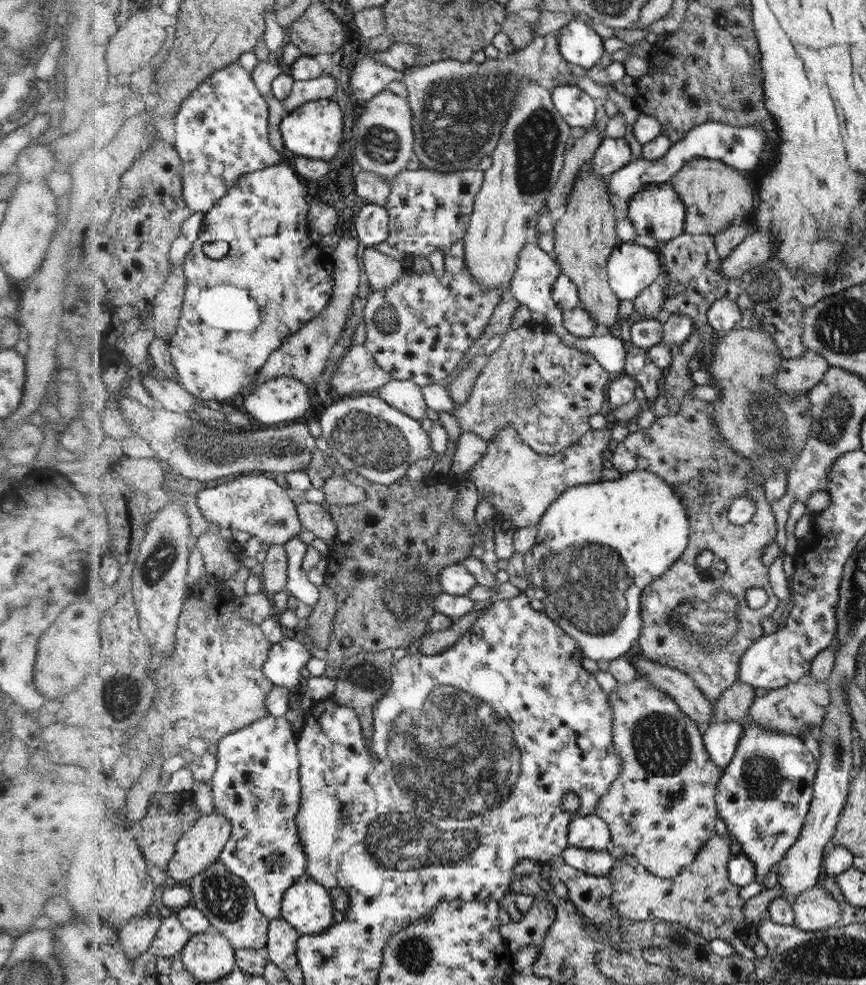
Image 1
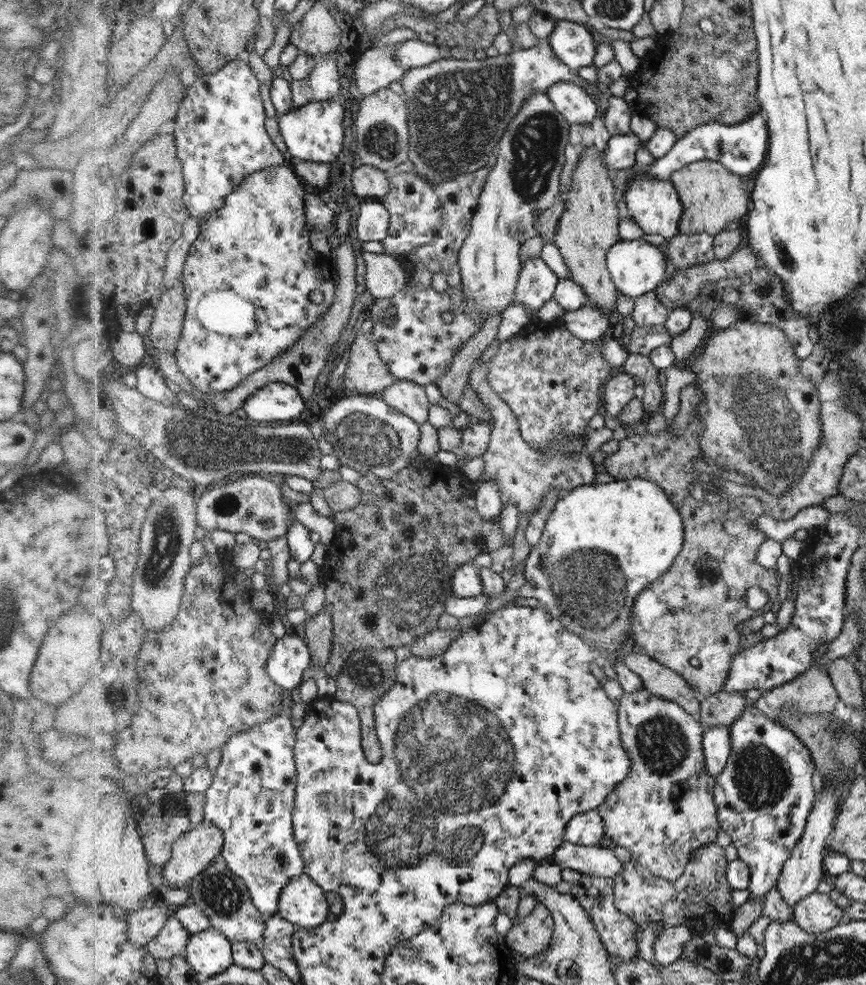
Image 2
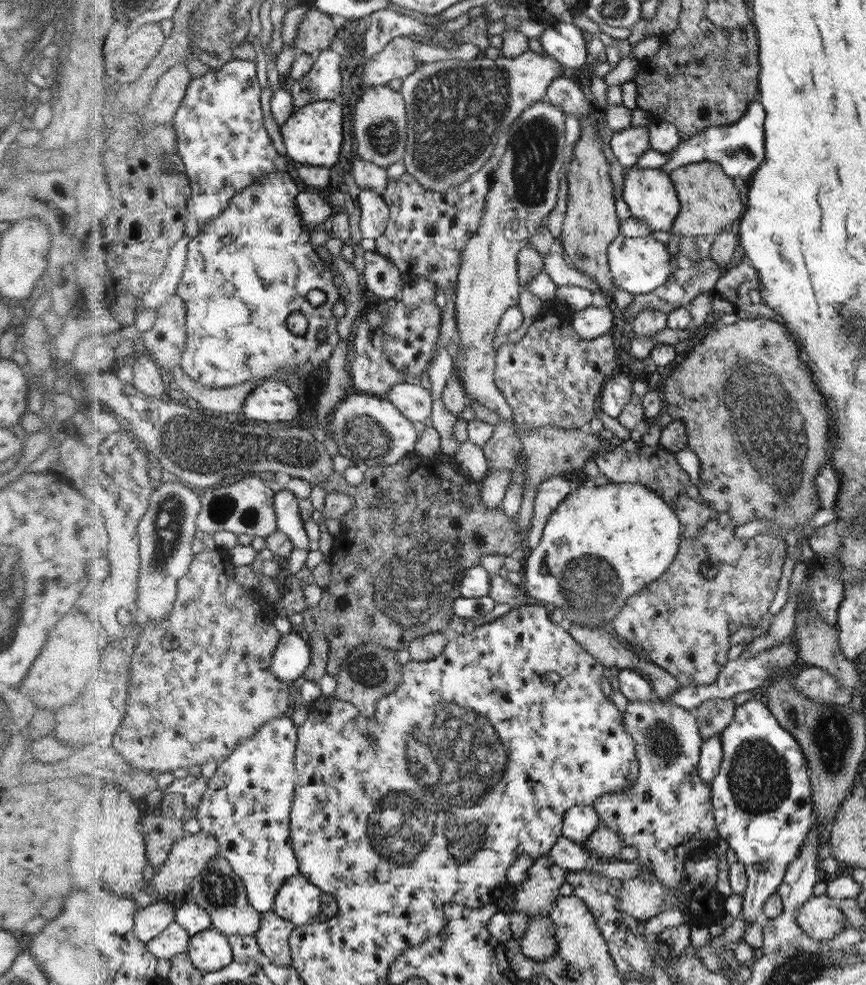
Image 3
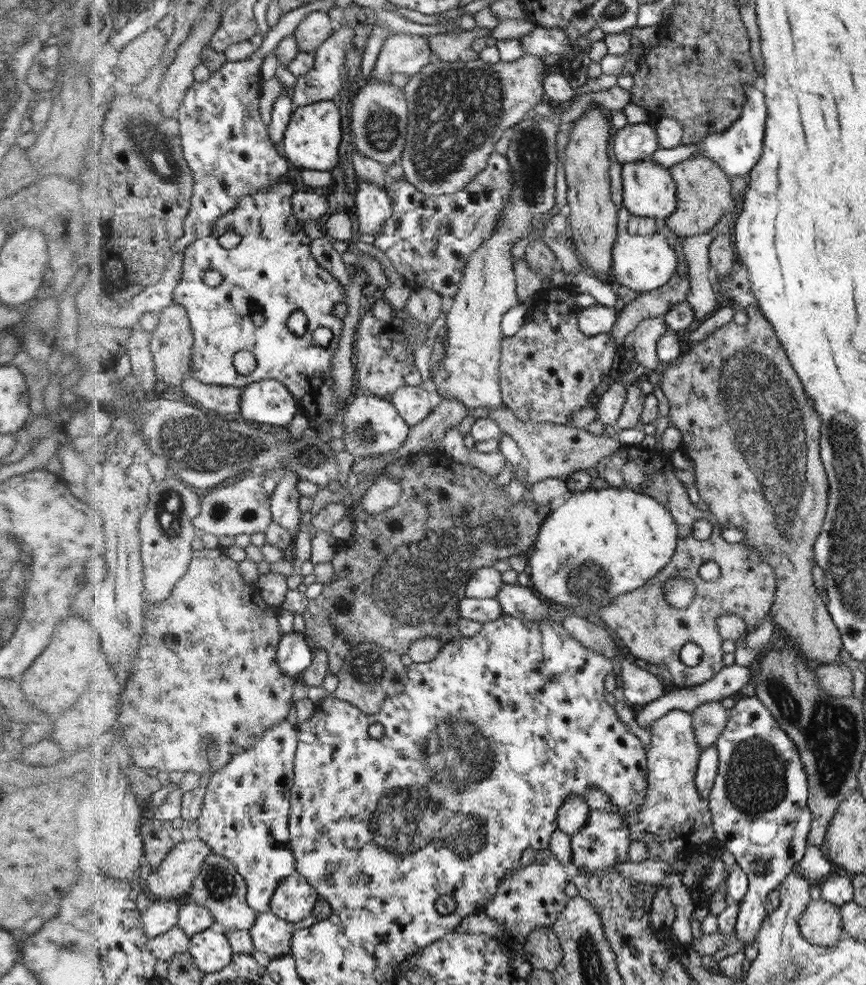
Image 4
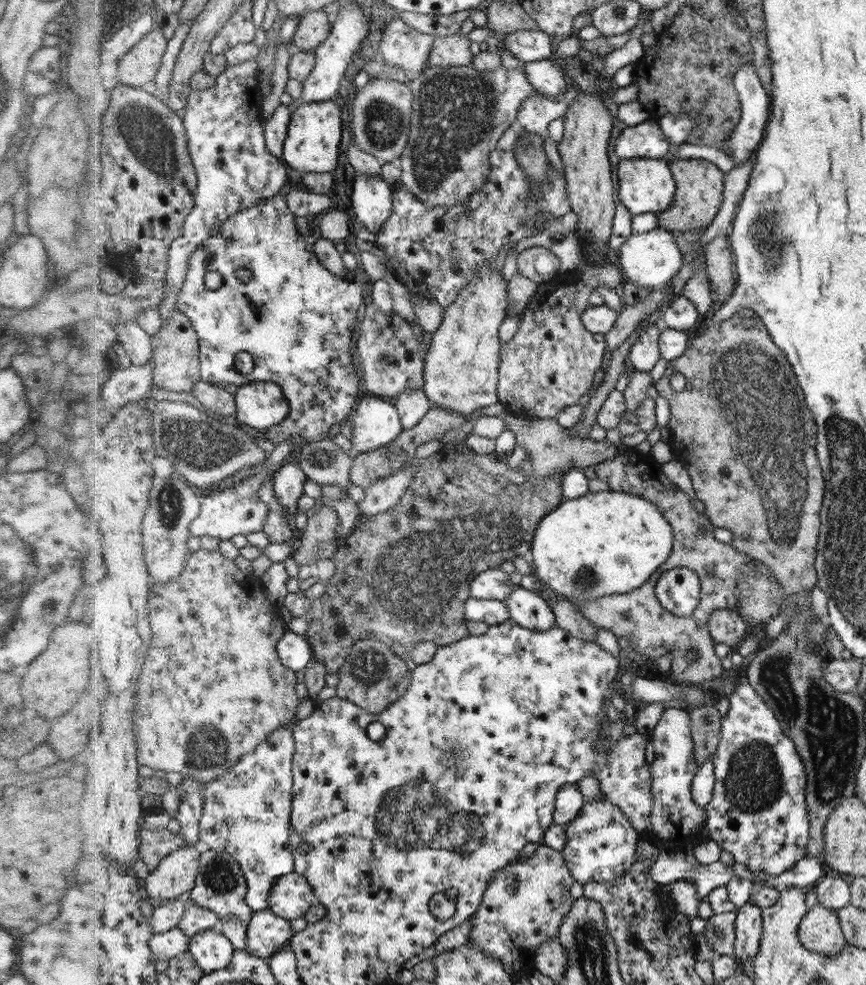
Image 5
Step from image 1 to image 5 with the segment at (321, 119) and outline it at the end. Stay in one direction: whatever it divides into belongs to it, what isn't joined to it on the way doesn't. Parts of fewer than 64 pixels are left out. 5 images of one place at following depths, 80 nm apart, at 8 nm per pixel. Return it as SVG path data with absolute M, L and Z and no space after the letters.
M338 99L296 105L285 144L284 161L293 169L304 172L332 173L338 168L340 146L340 110Z

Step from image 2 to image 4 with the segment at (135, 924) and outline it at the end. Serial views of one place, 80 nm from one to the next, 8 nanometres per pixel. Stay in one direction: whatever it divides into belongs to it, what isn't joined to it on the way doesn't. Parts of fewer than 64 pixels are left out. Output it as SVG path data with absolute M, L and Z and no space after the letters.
M166 900L153 903L144 912L147 935L153 939L166 934L180 922L183 900Z

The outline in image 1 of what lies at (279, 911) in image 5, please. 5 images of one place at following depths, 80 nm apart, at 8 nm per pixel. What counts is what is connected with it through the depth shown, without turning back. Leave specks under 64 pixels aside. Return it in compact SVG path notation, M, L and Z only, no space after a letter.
M309 873L294 884L293 888L288 888L282 900L282 917L291 922L301 934L322 934L330 928L336 920L337 906L332 898L331 890L326 885L320 884Z

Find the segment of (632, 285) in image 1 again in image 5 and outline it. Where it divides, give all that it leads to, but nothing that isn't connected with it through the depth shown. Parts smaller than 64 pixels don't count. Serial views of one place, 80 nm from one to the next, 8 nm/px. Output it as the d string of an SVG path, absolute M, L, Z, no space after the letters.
M660 226L644 234L630 235L622 243L620 250L613 253L613 258L616 264L623 268L626 282L636 284L639 288L646 288L649 291L670 284L683 265L683 256L676 240L676 233Z

